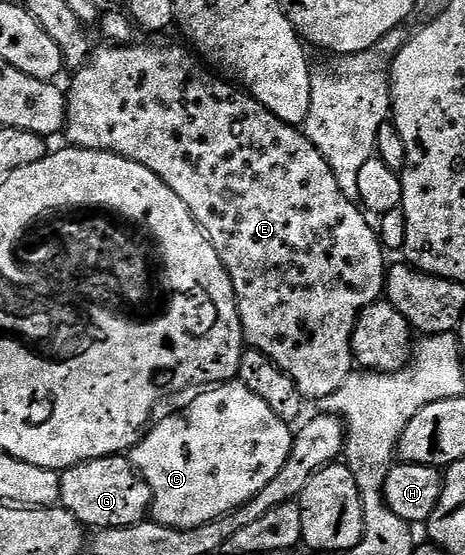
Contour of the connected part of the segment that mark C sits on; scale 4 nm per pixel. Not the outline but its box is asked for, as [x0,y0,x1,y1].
[129,382,295,530]

